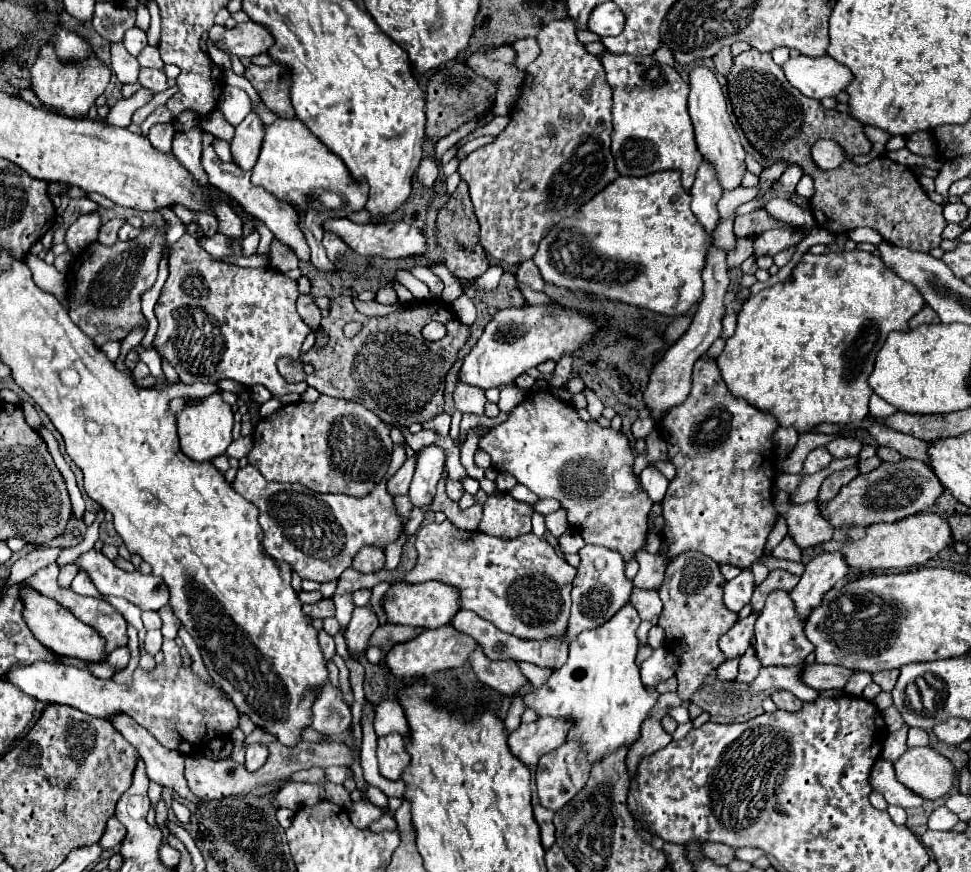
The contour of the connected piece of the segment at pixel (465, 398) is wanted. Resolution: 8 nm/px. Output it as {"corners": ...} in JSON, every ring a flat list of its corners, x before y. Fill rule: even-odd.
{"corners":[[457,383,455,387,455,409,461,413,473,413,473,415,485,415,485,391,479,391,479,387,463,387,463,383]]}

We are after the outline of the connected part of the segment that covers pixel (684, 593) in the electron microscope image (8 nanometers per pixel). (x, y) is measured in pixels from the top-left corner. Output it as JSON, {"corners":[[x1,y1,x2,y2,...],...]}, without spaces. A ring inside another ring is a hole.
{"corners":[[687,553,673,559,665,569,663,585,659,587,659,595,663,601,663,611,659,615,659,625,665,631,663,647,671,651,679,659,677,667,677,695,683,703,691,703,695,691,699,691,711,671,715,671,725,659,723,651,719,649,719,637,729,631,739,615,729,611,723,603,723,587,725,577,719,571,719,565,707,555,701,553]]}

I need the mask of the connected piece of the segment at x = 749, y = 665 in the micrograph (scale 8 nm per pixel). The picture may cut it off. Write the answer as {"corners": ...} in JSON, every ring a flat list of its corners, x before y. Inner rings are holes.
{"corners":[[749,647,749,649,743,653,741,661,739,661,739,675,737,675,737,681,751,683,751,681,759,675,761,669,763,669,763,665,759,663,759,657,755,655,755,649]]}

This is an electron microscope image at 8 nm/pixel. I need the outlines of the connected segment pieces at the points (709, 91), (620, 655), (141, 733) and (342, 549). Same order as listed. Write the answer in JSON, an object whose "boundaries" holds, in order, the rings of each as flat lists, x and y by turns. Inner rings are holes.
{"boundaries":[[[695,67,689,73,689,115,695,127,695,139,701,155,715,167,723,189,735,189,741,185,745,171,745,149,733,127,731,115,727,113,727,97,721,91,721,85,715,73,709,67]],[[625,605,617,611,615,617,611,617,607,623,593,631,581,631,575,641,569,645,569,659,563,667,555,669,551,677,535,689,531,695,523,699,527,709,533,709,539,717,563,717,571,721,571,729,567,731,565,741,577,741,585,755,589,765,595,765,603,761,607,755,615,753,621,747,631,747,641,737,641,725,649,717,653,705,657,703,657,695,651,695,645,691,641,679,639,679,639,667,635,665,635,653,637,653,637,637,635,631,639,627,639,615,631,605]],[[117,713,109,717,109,723,131,743,137,747,141,759,147,765,147,777,163,787,175,789,181,797,191,801,201,801,193,797,187,781,185,781,185,755,179,751,171,751,163,747,145,727,137,725,133,717,125,713]],[[247,465,237,471,237,477,231,485,241,497,251,501,259,509,259,523,265,533,265,539,263,539,265,551,273,559,289,563,301,579,319,581,319,583,337,579,347,567,351,567,353,557,363,545,385,549,389,543,397,541,403,531,403,517,397,513,393,497,387,495,385,483,377,485,375,491,371,491,371,495,361,499,349,497,349,495,321,495,307,489,301,483,269,483,263,479,259,469]]]}

